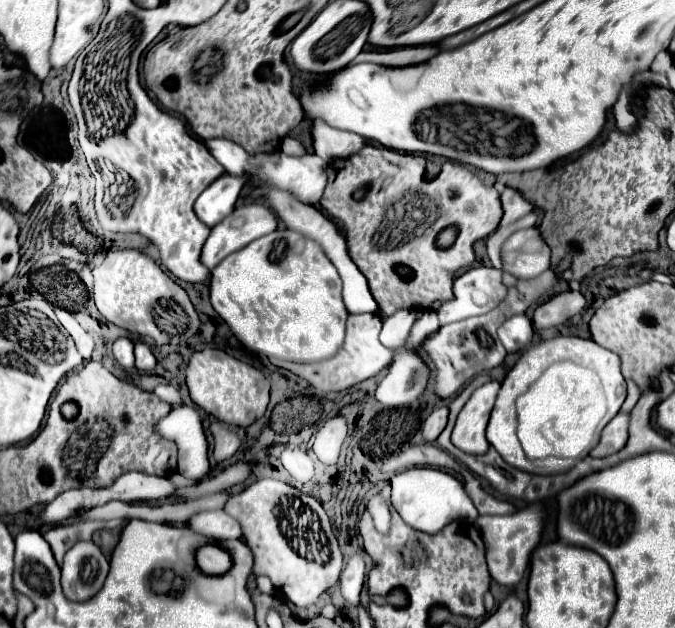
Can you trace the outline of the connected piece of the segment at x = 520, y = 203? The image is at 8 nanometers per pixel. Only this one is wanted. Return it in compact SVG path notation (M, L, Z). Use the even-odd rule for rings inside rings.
M509 187L501 191L501 203L503 203L501 225L517 221L519 217L523 217L523 215L533 211L533 205L529 201L525 201L515 189L509 189Z

